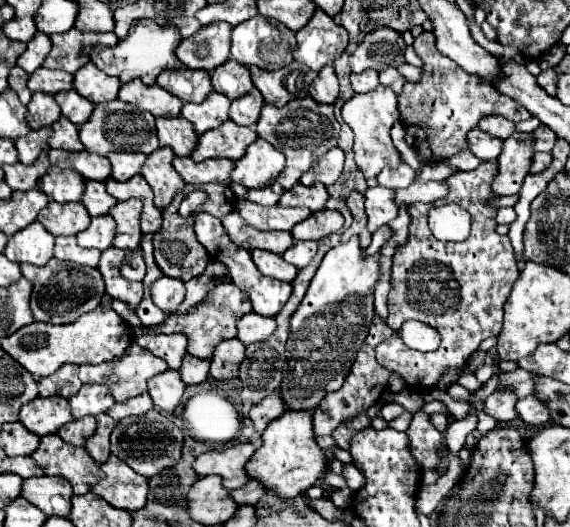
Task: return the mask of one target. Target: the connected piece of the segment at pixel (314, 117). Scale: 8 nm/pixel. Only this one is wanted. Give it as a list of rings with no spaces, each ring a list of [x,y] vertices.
[[[307,96],[303,100],[293,100],[281,108],[265,104],[261,110],[261,118],[255,124],[255,132],[257,132],[257,136],[261,136],[269,144],[273,144],[273,148],[277,148],[279,152],[285,154],[287,166],[285,166],[285,172],[281,172],[281,176],[277,176],[277,180],[273,184],[269,184],[269,188],[247,190],[247,194],[243,198],[239,198],[237,204],[241,204],[241,200],[249,200],[249,202],[269,208],[279,202],[279,196],[285,190],[289,190],[293,184],[299,182],[301,174],[307,172],[313,166],[313,162],[317,162],[325,152],[329,152],[331,148],[337,146],[339,122],[335,120],[331,104],[317,104],[313,98]]]

